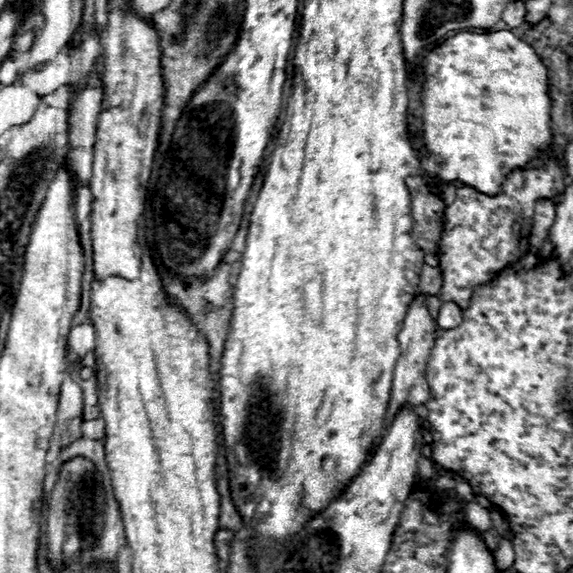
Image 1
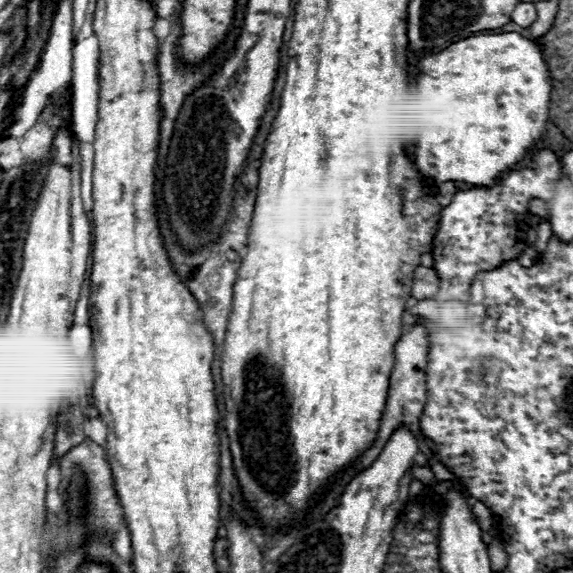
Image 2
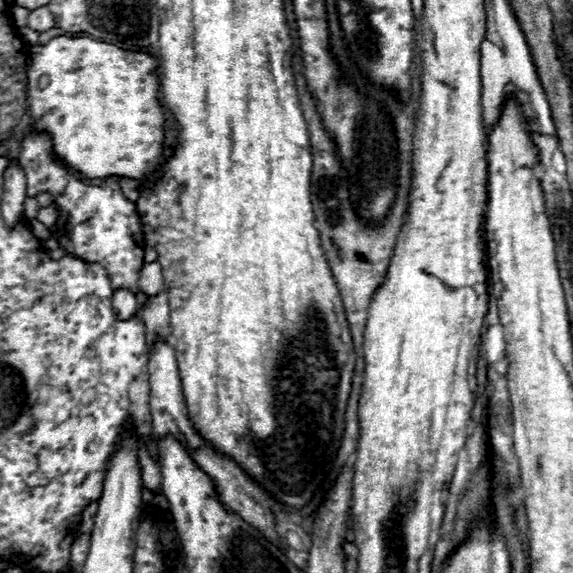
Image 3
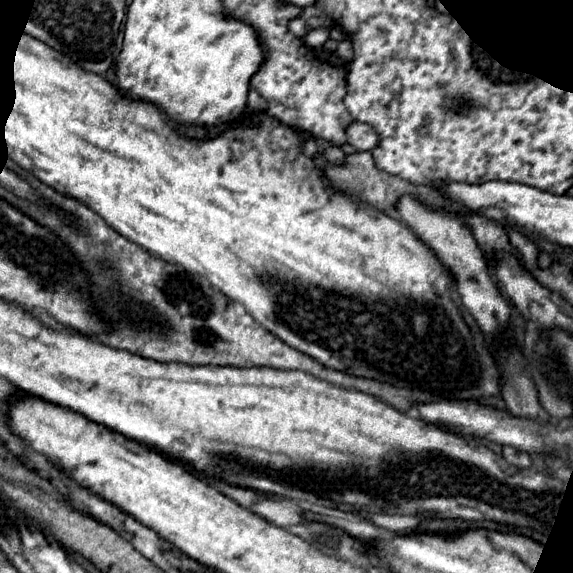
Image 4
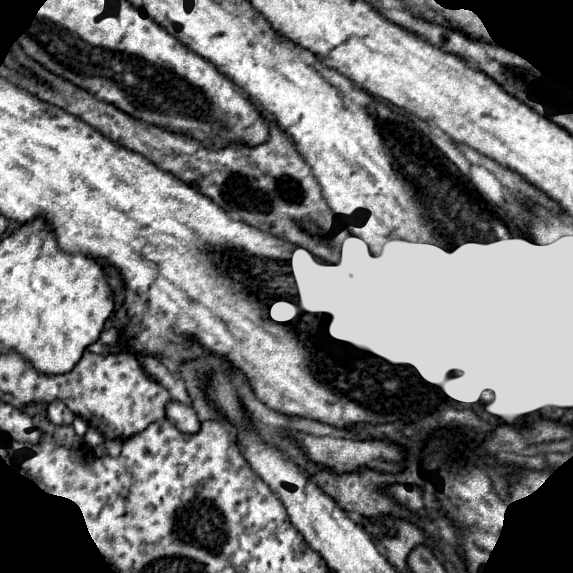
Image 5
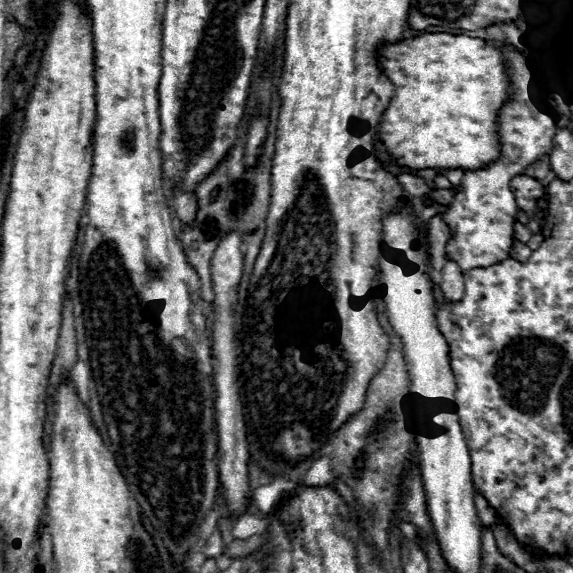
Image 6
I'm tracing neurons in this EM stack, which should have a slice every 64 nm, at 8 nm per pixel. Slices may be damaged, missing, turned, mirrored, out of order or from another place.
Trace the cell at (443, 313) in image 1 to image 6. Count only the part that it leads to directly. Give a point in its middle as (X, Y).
(453, 288)

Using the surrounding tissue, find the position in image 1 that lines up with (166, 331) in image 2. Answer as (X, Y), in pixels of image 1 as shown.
(164, 334)

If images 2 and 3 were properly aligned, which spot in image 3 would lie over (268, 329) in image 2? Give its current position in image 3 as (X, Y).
(304, 330)

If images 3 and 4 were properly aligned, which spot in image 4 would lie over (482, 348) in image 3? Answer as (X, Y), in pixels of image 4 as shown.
(274, 496)

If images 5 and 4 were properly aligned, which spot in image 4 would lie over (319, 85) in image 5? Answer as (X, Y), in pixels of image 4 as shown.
(124, 411)

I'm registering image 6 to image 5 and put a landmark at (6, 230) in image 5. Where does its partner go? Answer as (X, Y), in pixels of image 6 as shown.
(419, 34)

